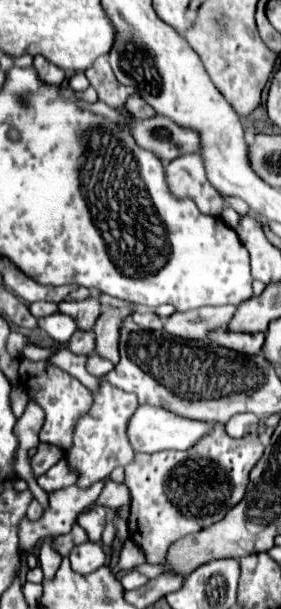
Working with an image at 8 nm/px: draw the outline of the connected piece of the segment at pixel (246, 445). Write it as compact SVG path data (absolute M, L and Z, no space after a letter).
M217 422L211 424L209 434L185 452L163 450L135 454L133 462L125 466L125 484L131 492L129 532L145 550L147 562L161 564L169 544L219 522L227 510L239 504L249 484L249 472L261 456L263 444L257 434L231 438L225 426Z

